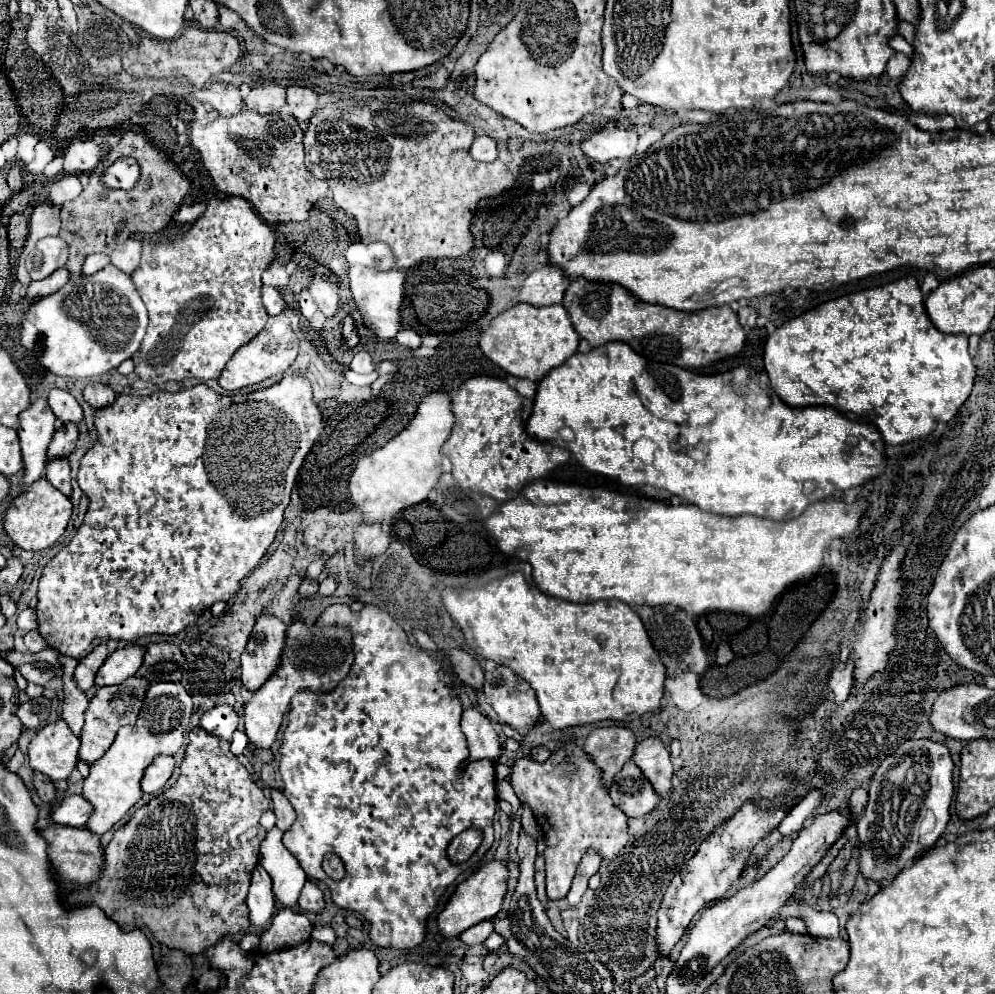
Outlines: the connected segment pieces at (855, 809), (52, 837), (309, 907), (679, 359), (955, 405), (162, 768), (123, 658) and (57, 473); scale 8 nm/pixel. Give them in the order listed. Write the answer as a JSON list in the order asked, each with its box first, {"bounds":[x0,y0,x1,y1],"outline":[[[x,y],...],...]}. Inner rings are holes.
[{"bounds":[849,785,869,819],"outline":[[[861,785],[859,789],[853,791],[853,795],[851,795],[851,799],[849,799],[849,811],[851,811],[853,819],[857,819],[859,813],[863,811],[863,807],[865,807],[865,803],[867,803],[867,797],[869,797],[869,793],[867,793],[867,787],[865,787],[865,785]]]},{"bounds":[41,825,105,895],"outline":[[[51,825],[41,829],[41,835],[49,841],[49,859],[57,869],[57,879],[61,885],[61,891],[67,895],[75,885],[89,885],[95,879],[101,877],[105,855],[101,849],[101,841],[97,835],[93,835],[85,827],[65,827],[65,825]]]},{"bounds":[299,881,325,913],"outline":[[[307,881],[301,891],[301,897],[299,897],[299,907],[305,913],[321,913],[325,909],[323,891],[317,885],[313,885],[311,881]]]},{"bounds":[563,277,745,369],"outline":[[[585,277],[573,279],[565,291],[563,307],[567,309],[575,331],[587,339],[591,347],[607,341],[623,341],[647,359],[673,363],[685,369],[703,367],[707,363],[737,355],[745,343],[745,331],[737,319],[737,313],[733,313],[729,305],[685,313],[639,301],[619,283],[587,281]]]},{"bounds":[763,277,975,445],"outline":[[[913,277],[899,279],[899,281],[893,281],[893,283],[883,285],[883,287],[873,287],[873,289],[865,289],[865,291],[859,291],[859,293],[843,295],[839,299],[817,305],[811,311],[805,311],[803,315],[787,321],[785,325],[781,325],[775,333],[771,333],[767,337],[763,363],[765,363],[765,369],[767,369],[773,391],[787,405],[791,405],[791,407],[833,405],[835,409],[843,413],[847,413],[848,409],[848,413],[856,414],[863,417],[865,421],[873,423],[879,429],[885,445],[901,445],[901,443],[909,443],[913,439],[919,439],[923,435],[933,433],[937,429],[939,421],[949,421],[959,411],[959,407],[969,397],[971,387],[973,387],[973,379],[975,379],[975,365],[973,365],[973,361],[969,357],[969,351],[967,351],[967,337],[965,335],[943,335],[941,331],[935,329],[935,325],[927,319],[927,313],[925,313],[925,307],[923,307],[923,293],[921,293],[921,289],[919,289],[919,285]]]},{"bounds":[141,755,175,793],"outline":[[[167,755],[155,757],[155,761],[145,769],[145,775],[143,775],[143,781],[141,781],[143,793],[161,791],[165,787],[165,783],[169,781],[171,773],[173,773],[173,767],[175,767],[173,757],[167,757]]]},{"bounds":[95,645,145,687],"outline":[[[131,645],[131,647],[117,649],[107,657],[103,667],[99,669],[99,675],[95,679],[97,685],[103,687],[103,685],[123,683],[127,677],[139,671],[143,663],[143,655],[145,655],[145,645]]]},{"bounds":[47,457,71,495],"outline":[[[57,457],[47,463],[47,479],[65,495],[71,495],[71,465],[67,457]]]}]

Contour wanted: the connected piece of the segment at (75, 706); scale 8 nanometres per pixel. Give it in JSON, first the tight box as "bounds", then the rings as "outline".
{"bounds":[61,655,89,735],"outline":[[[61,655],[61,665],[65,667],[63,673],[63,687],[65,687],[65,701],[63,701],[63,713],[61,717],[65,719],[65,723],[69,725],[69,729],[75,735],[81,735],[81,729],[85,725],[85,711],[89,707],[89,697],[77,689],[77,685],[73,683],[73,669],[77,665],[77,661],[73,661],[71,657]]]}

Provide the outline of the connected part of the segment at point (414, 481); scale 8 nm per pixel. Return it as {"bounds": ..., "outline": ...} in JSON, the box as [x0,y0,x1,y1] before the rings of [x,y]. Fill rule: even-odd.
{"bounds":[349,393,453,523],"outline":[[[429,393],[421,401],[413,421],[397,437],[393,437],[385,447],[357,461],[349,477],[349,493],[355,511],[361,513],[363,523],[383,523],[401,509],[427,501],[429,493],[437,487],[441,477],[441,445],[451,433],[451,427],[453,415],[449,393]]]}

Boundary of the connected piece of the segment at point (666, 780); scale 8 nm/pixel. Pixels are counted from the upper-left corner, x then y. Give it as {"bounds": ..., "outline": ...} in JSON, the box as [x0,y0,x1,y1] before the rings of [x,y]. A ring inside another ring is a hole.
{"bounds":[633,737,673,797],"outline":[[[659,737],[643,739],[635,747],[633,761],[637,763],[639,769],[643,769],[643,775],[651,781],[651,785],[661,797],[671,789],[671,777],[673,777],[671,753]]]}

